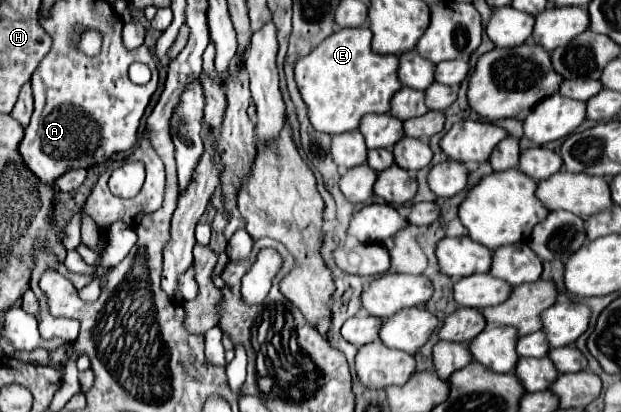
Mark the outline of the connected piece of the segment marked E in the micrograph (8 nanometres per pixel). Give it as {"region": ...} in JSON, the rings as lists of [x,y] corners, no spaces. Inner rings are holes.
{"region":[[[339,29],[319,43],[309,55],[297,59],[295,63],[295,81],[301,91],[301,97],[309,109],[309,121],[317,131],[337,135],[353,131],[359,127],[359,121],[365,113],[387,113],[389,101],[395,91],[401,89],[397,79],[397,55],[379,55],[371,49],[371,29]]]}

